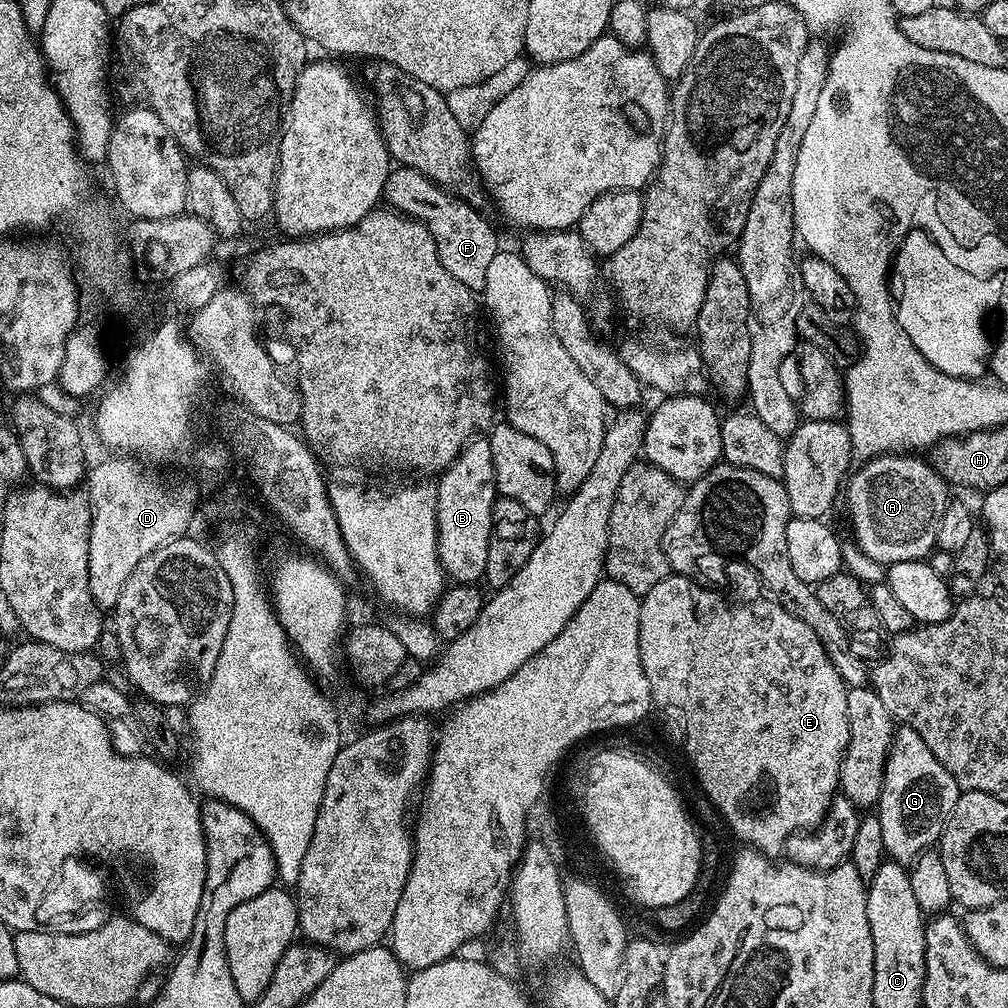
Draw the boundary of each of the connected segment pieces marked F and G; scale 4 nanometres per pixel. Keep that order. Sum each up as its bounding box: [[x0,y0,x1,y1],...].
[[383,166,502,290],[878,727,961,866]]

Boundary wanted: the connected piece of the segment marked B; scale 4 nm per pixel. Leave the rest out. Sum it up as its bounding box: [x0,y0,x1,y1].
[435,438,498,584]

